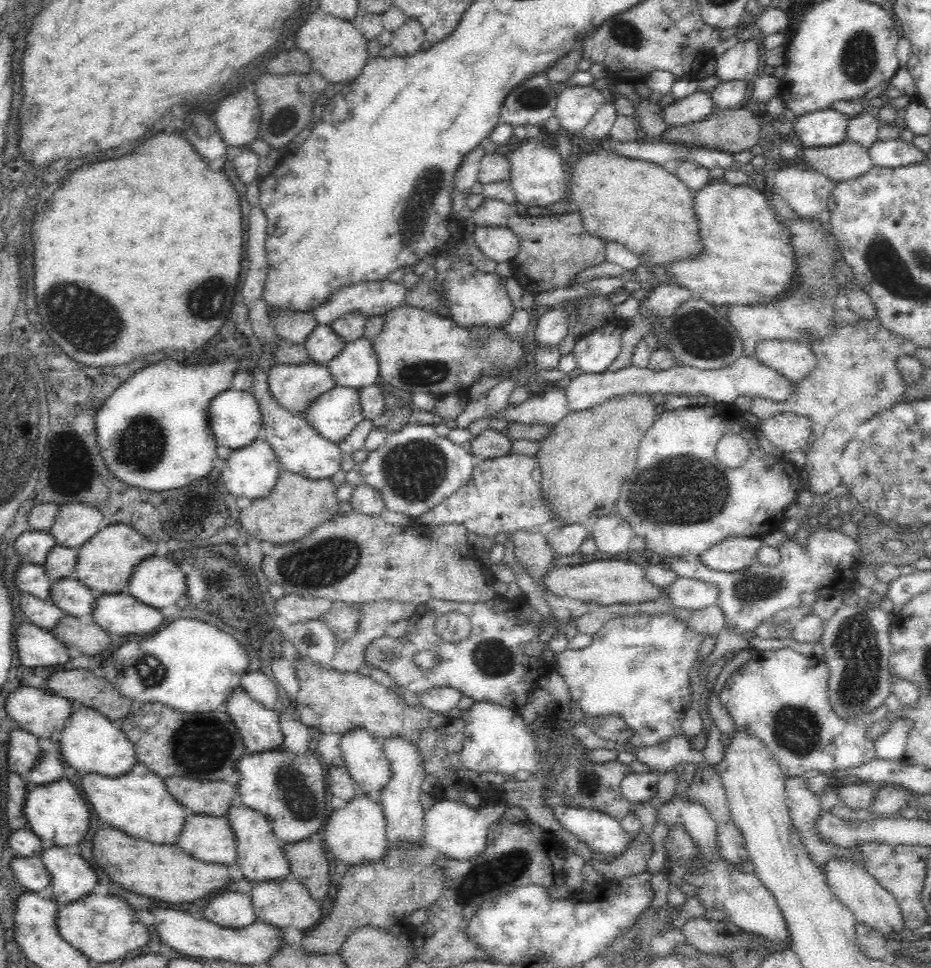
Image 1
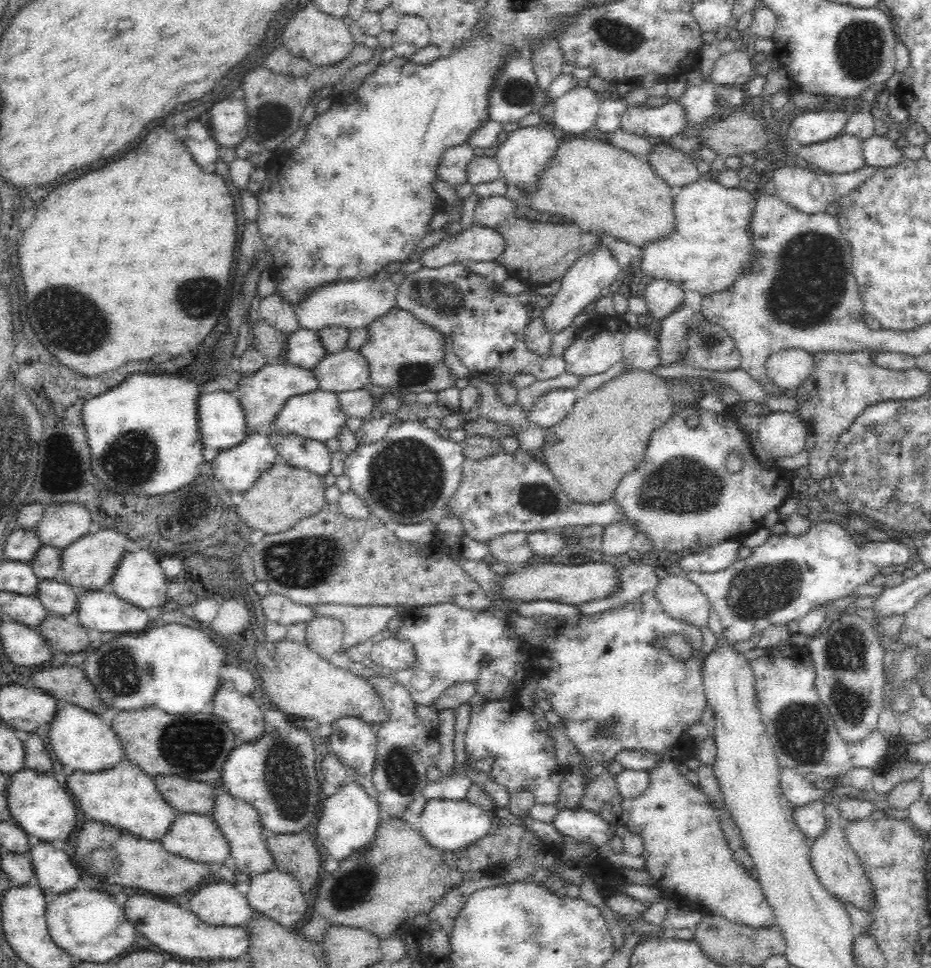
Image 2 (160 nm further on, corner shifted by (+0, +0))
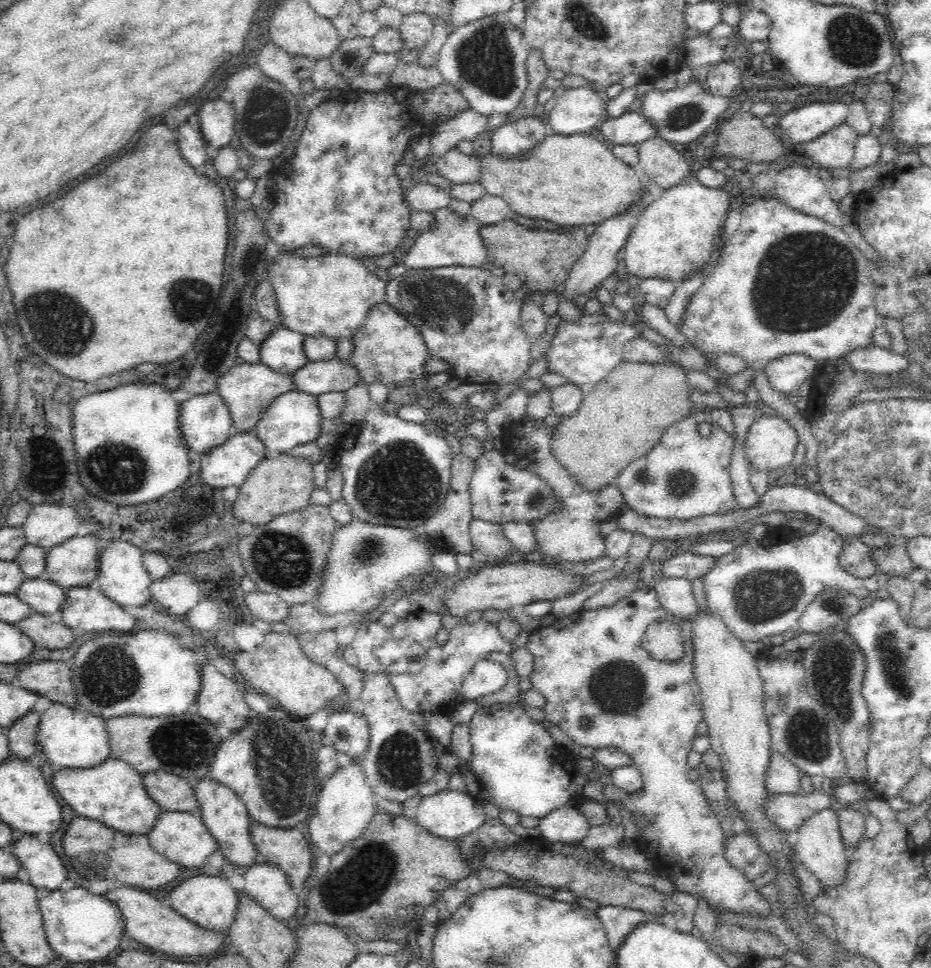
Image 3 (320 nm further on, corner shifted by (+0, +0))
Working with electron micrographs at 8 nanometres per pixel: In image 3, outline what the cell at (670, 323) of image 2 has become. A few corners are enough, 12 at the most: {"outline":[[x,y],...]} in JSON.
{"outline":[[695,275],[678,283],[664,312],[677,329],[684,327],[692,297],[701,288],[704,276]]}

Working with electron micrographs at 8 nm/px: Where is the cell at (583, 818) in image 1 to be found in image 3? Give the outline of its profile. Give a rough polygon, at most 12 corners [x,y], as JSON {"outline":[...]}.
{"outline":[[576,806],[543,816],[538,829],[548,842],[575,844],[591,825]]}

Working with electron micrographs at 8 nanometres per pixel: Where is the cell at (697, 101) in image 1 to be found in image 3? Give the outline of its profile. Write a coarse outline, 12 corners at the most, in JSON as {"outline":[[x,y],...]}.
{"outline":[[644,111],[604,119],[600,133],[614,144],[658,137]]}

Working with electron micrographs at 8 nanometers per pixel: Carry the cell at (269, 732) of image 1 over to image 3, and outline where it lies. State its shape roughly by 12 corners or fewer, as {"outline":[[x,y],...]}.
{"outline":[[203,662],[197,713],[224,732],[248,724],[242,683]]}

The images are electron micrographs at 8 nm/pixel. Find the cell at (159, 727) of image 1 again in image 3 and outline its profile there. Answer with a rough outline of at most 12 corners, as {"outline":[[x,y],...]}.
{"outline":[[198,713],[105,720],[142,776],[210,778],[224,730]]}

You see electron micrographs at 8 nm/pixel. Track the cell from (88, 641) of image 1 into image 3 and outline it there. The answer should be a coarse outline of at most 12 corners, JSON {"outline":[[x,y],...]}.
{"outline":[[34,612],[16,626],[38,646],[70,648],[76,631]]}

